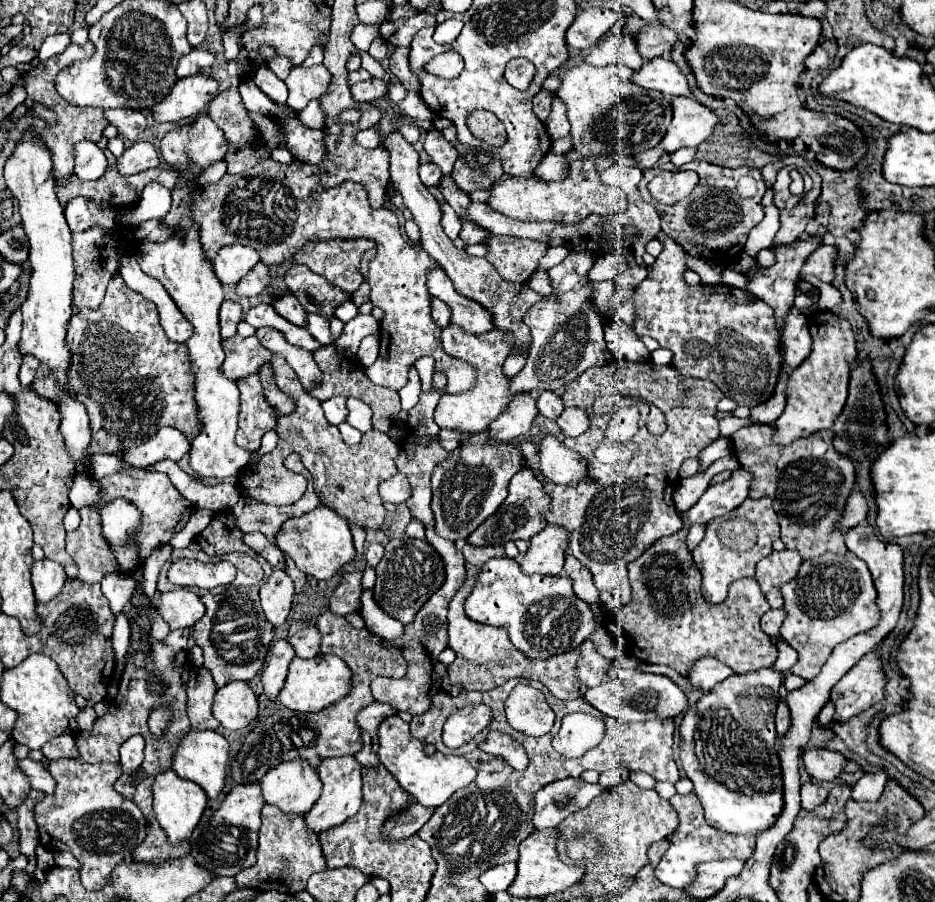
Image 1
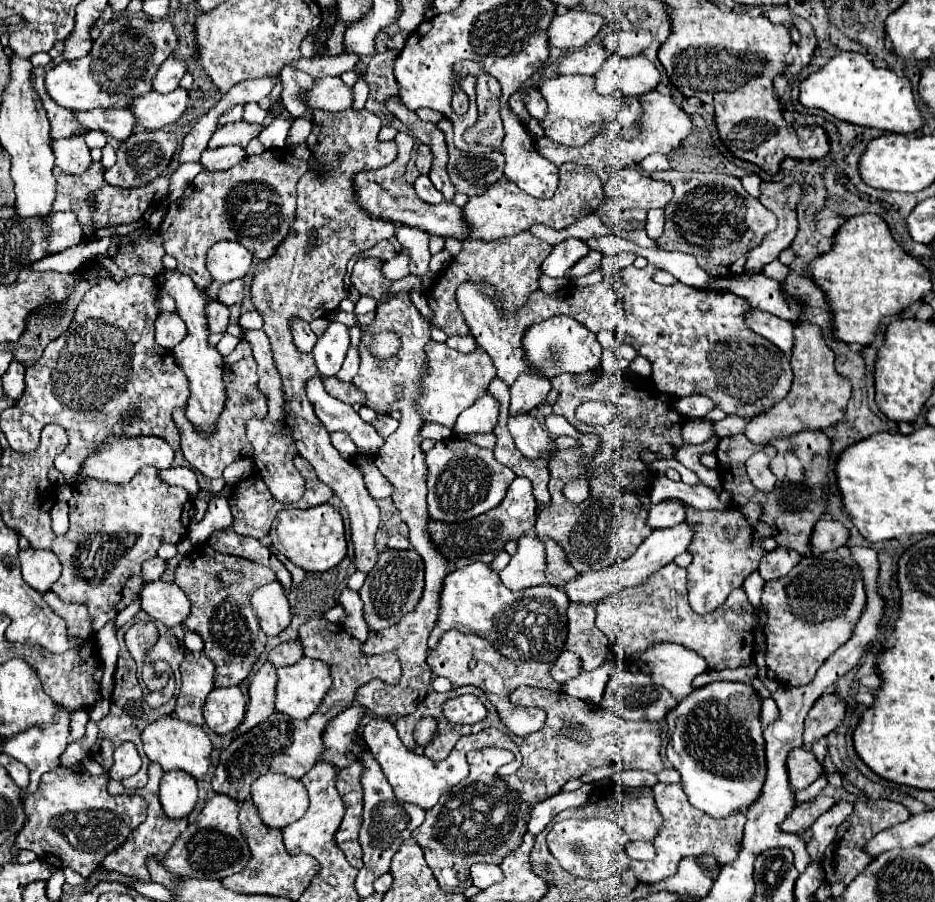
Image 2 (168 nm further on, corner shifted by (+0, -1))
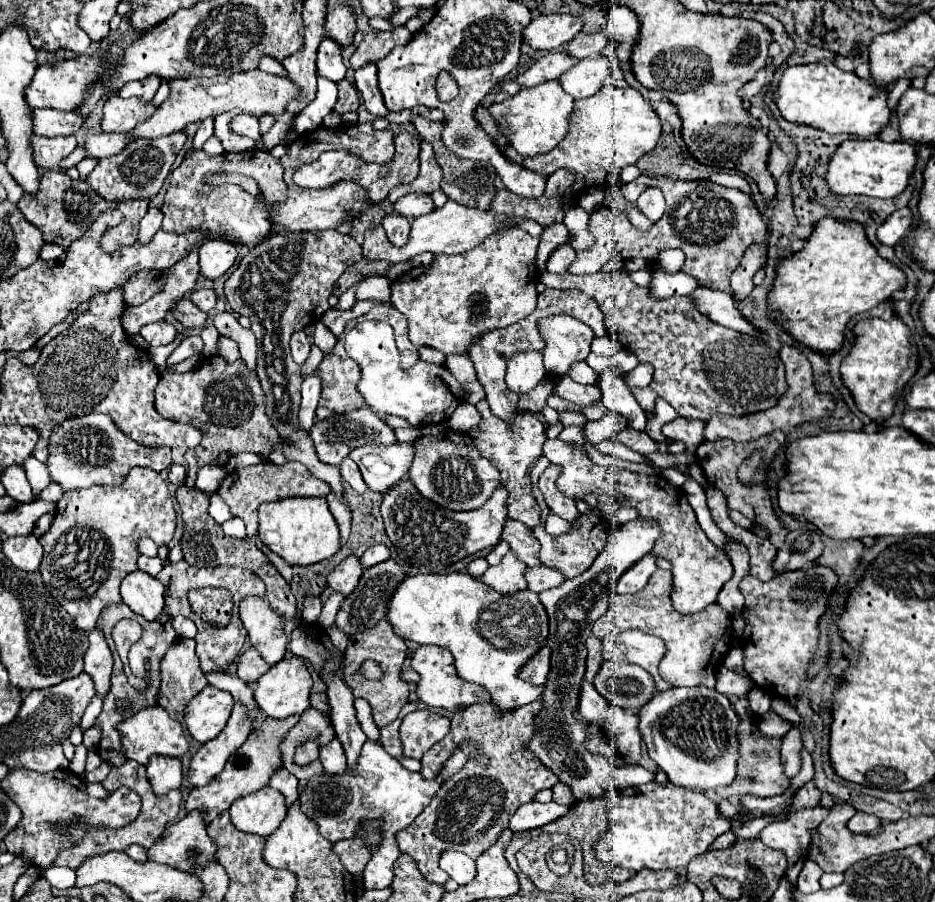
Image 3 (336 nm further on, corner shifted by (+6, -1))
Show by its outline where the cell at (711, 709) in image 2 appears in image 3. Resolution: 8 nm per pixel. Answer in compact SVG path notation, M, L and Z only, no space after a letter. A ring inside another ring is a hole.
M695 686L695 688L671 688L667 692L657 692L645 706L639 710L639 732L647 746L651 760L667 774L669 782L675 786L685 786L693 790L715 790L719 786L729 786L737 774L739 742L737 742L737 724L739 718L729 704L729 698L713 688Z

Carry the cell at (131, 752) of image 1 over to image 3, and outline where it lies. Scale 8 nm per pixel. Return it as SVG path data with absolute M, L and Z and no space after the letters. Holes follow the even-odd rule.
M103 762L103 764L101 764L97 770L93 770L93 772L85 774L85 780L87 780L87 782L103 782L103 780L107 778L109 770L111 770L111 766L109 766L107 762Z

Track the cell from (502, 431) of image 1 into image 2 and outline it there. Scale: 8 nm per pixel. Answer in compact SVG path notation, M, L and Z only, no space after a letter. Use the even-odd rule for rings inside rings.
M525 370L511 386L509 416L511 414L529 414L547 398L549 390L551 390L551 382L547 378L543 378L541 374L533 372L533 370Z

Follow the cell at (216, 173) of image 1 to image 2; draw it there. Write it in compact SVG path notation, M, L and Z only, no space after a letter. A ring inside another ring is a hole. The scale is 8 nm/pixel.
M223 146L215 150L205 150L201 154L201 166L207 172L217 172L217 170L229 170L235 164L239 164L245 158L245 150L241 146Z

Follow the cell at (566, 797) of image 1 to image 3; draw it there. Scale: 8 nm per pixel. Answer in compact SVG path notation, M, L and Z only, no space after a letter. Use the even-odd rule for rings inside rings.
M532 801L517 808L513 818L509 818L509 828L513 832L541 828L541 826L545 826L549 822L555 822L557 818L565 816L567 810L569 810L567 806L559 806L553 801L549 803Z

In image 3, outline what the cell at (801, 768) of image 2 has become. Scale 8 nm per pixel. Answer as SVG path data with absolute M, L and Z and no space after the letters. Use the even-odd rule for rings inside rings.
M753 716L751 722L739 718L737 726L737 738L739 738L739 760L737 760L737 778L729 786L721 786L721 790L715 790L719 798L729 798L729 796L743 796L743 794L753 794L761 798L769 796L779 796L787 790L789 778L783 774L781 758L779 758L779 748L781 744L775 740L769 740L761 734L759 730L759 718Z

